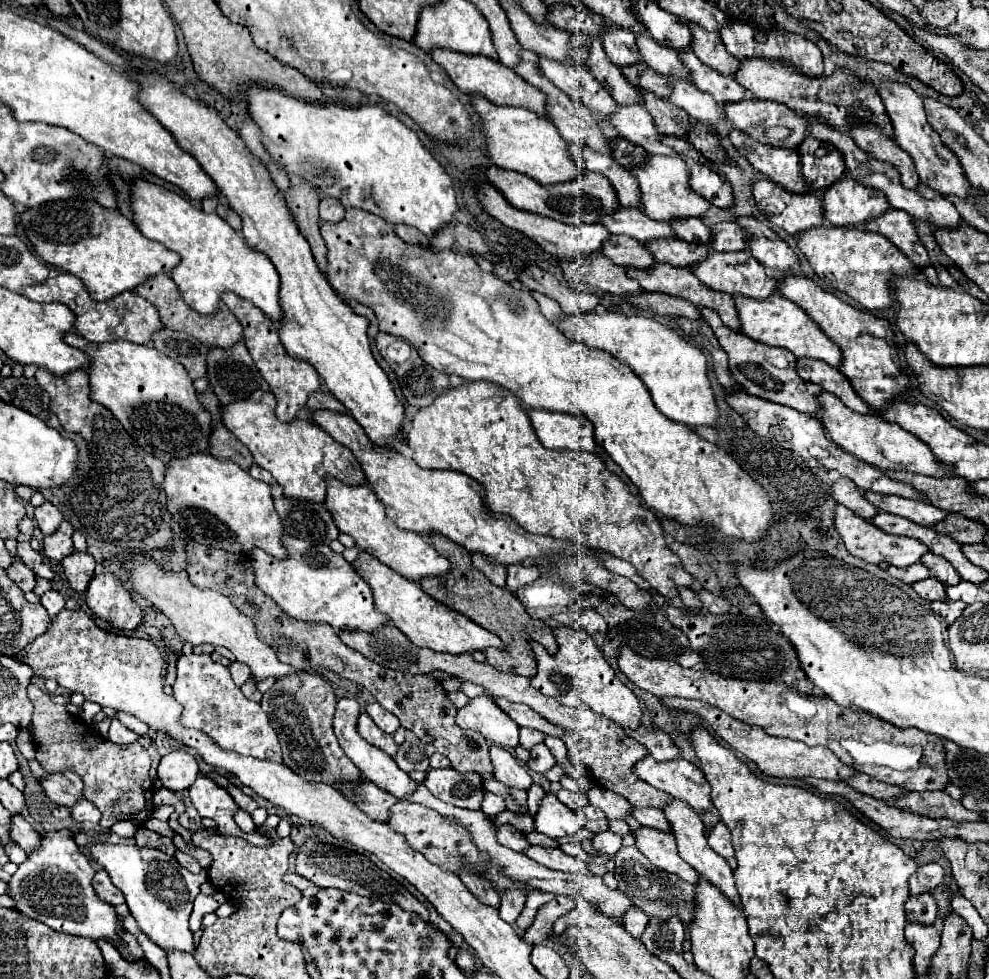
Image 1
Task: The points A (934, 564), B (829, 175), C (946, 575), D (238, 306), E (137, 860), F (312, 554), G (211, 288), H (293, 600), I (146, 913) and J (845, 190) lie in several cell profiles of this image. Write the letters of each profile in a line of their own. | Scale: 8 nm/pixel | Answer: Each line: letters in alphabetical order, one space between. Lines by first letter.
A C
B
D
E I
F H
G
J

